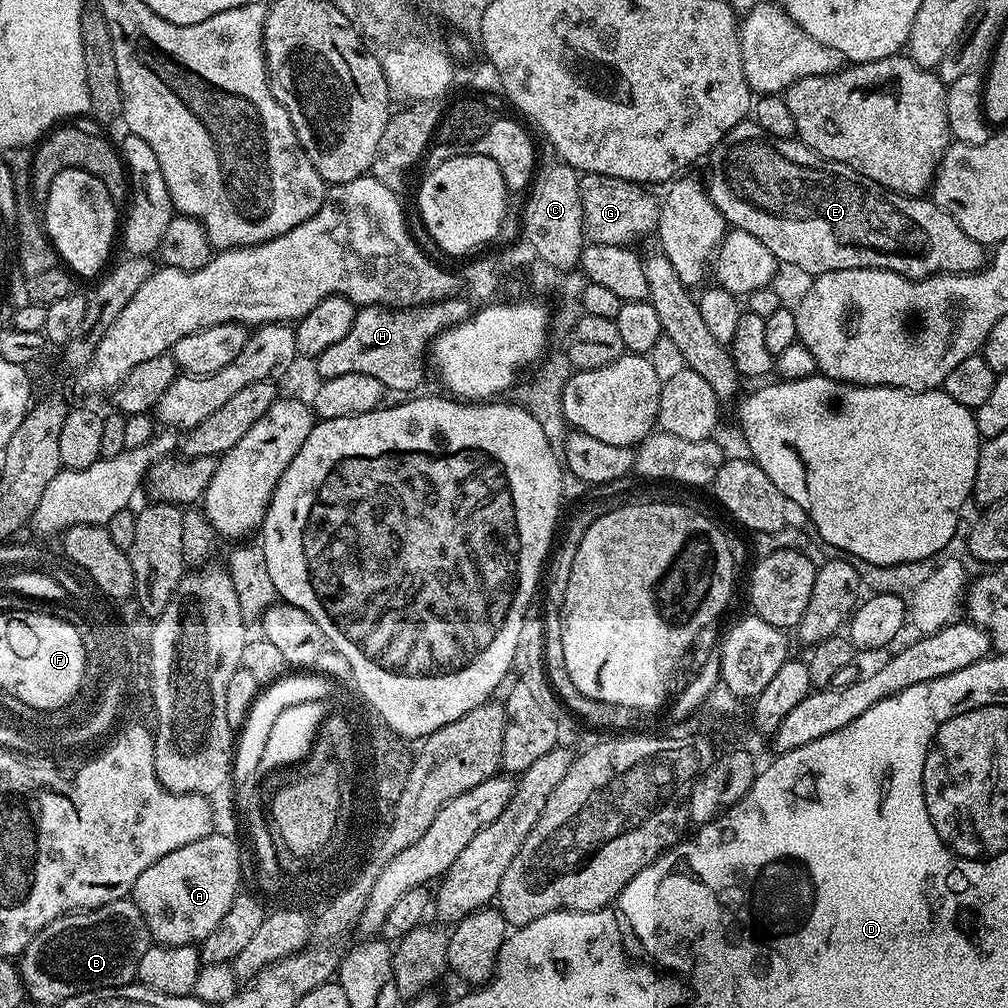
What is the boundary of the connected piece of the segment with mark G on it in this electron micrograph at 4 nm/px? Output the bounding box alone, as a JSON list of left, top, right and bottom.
[578,172,661,244]

